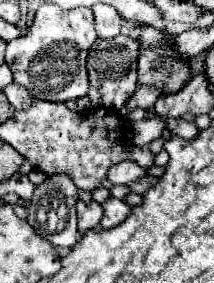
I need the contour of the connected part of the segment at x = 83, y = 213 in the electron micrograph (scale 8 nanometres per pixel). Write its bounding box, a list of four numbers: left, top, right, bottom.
[76,200,104,234]

